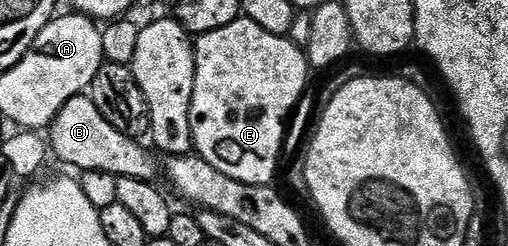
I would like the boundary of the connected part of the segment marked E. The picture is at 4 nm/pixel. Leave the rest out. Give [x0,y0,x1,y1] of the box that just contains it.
[190,17,310,186]

